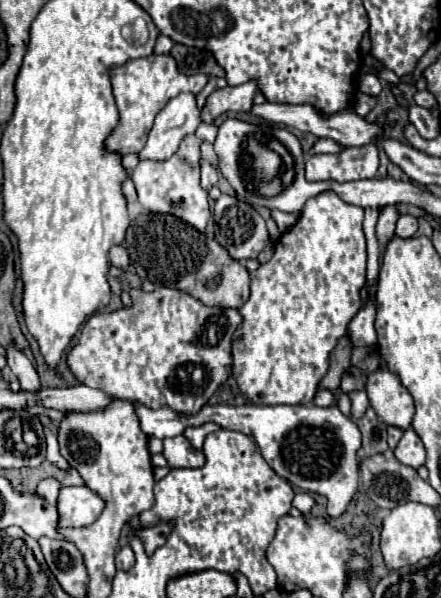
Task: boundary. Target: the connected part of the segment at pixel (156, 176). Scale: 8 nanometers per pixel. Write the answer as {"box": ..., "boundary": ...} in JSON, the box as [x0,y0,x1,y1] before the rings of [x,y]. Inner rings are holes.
{"box":[131,136,211,232],"boundary":[[[185,136],[181,142],[179,150],[175,156],[167,160],[141,160],[133,172],[131,180],[137,188],[139,202],[145,210],[149,212],[169,212],[173,216],[179,216],[181,220],[189,222],[193,228],[199,232],[205,230],[207,220],[211,216],[209,202],[207,202],[207,192],[199,186],[199,170],[197,170],[197,160],[201,156],[199,152],[199,140],[195,136]]]}

